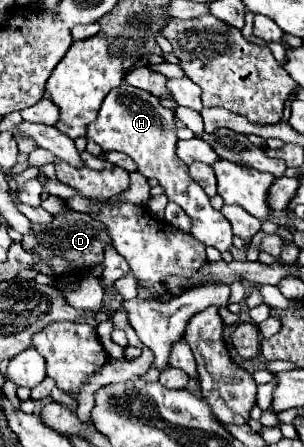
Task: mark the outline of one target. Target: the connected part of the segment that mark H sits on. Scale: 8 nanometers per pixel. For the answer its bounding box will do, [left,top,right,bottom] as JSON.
[87,84,233,252]

